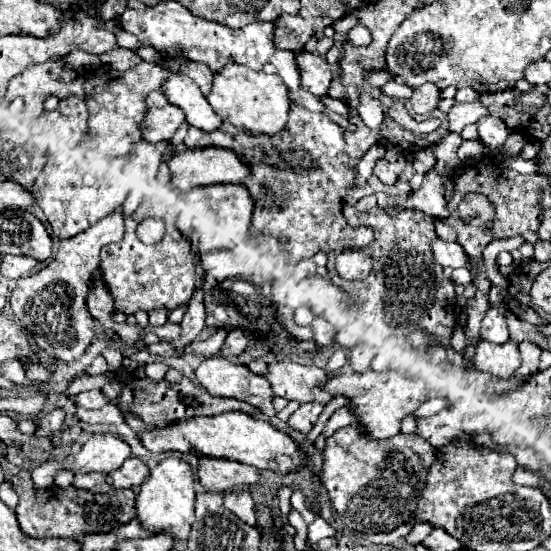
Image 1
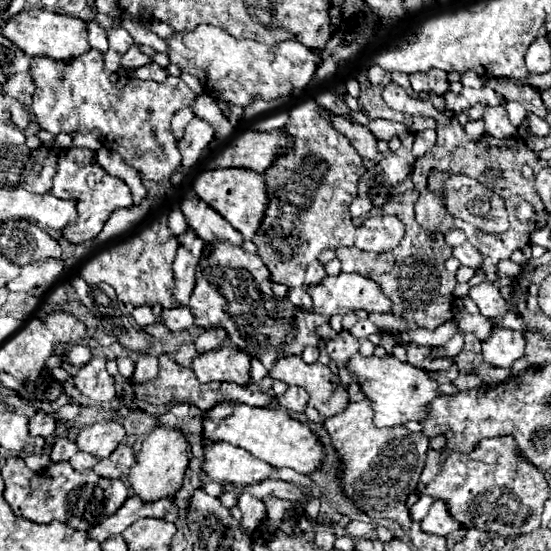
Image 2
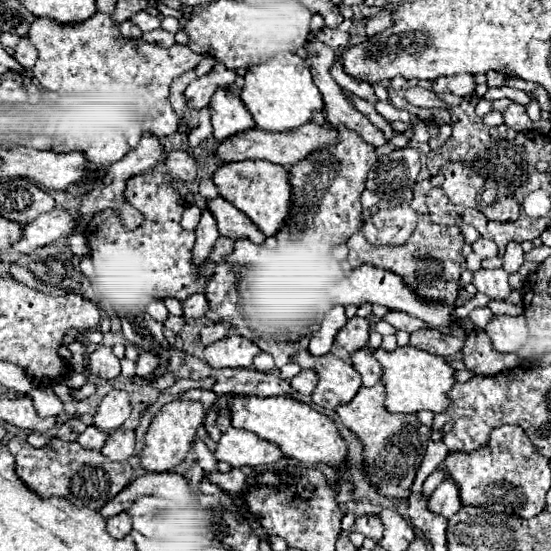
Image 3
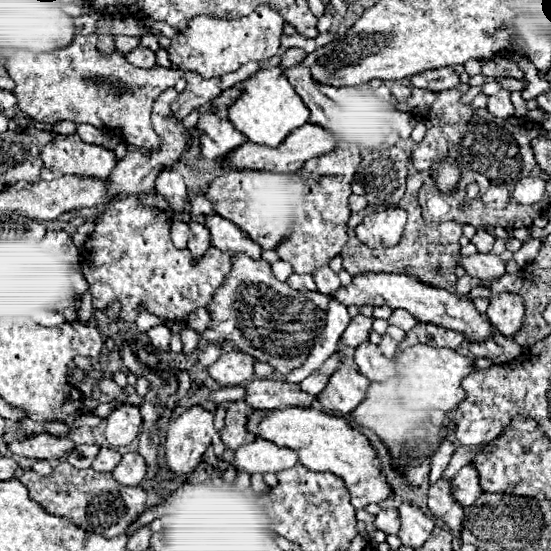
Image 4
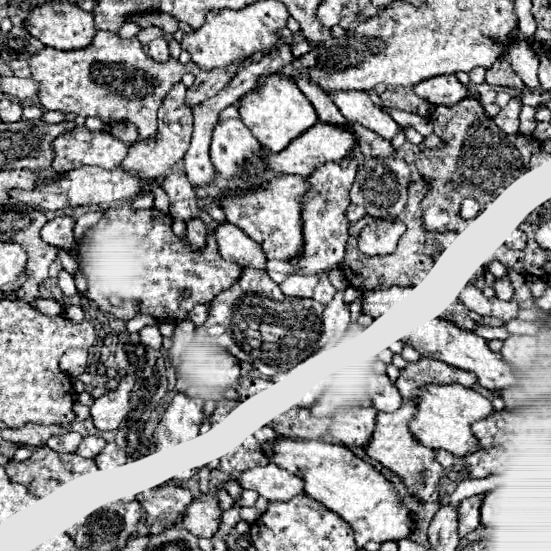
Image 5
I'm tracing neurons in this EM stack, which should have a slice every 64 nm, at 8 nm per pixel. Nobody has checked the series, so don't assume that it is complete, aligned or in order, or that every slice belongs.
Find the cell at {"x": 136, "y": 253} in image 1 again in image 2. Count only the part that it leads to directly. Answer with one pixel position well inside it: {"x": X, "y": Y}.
{"x": 140, "y": 268}

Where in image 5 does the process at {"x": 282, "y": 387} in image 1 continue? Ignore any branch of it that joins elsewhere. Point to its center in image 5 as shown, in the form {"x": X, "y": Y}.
{"x": 352, "y": 426}

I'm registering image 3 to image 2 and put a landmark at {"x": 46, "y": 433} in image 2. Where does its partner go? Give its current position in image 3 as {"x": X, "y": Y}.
{"x": 51, "y": 414}

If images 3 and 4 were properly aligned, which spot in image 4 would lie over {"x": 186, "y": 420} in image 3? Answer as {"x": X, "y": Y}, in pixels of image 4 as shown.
{"x": 194, "y": 436}

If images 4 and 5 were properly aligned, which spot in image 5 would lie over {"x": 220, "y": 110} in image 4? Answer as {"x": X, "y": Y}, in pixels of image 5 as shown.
{"x": 223, "y": 105}

